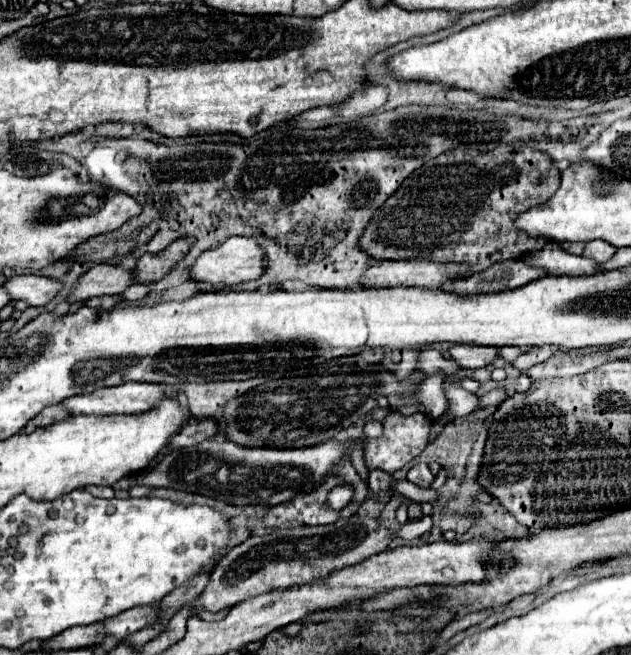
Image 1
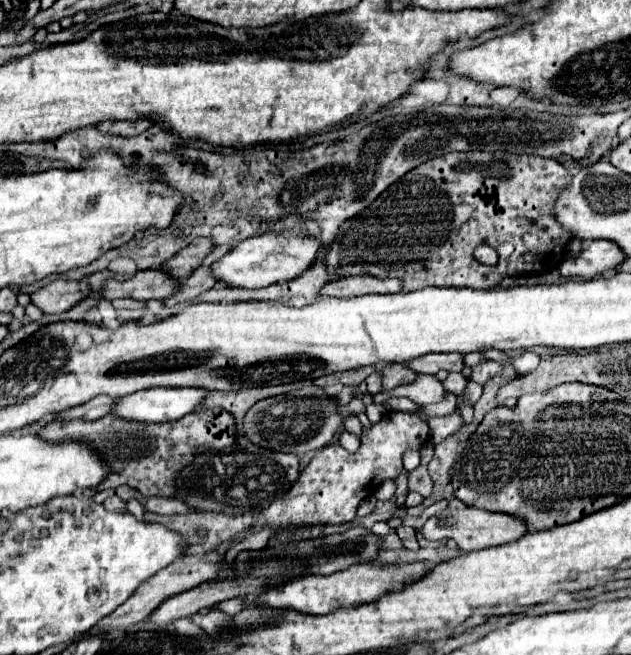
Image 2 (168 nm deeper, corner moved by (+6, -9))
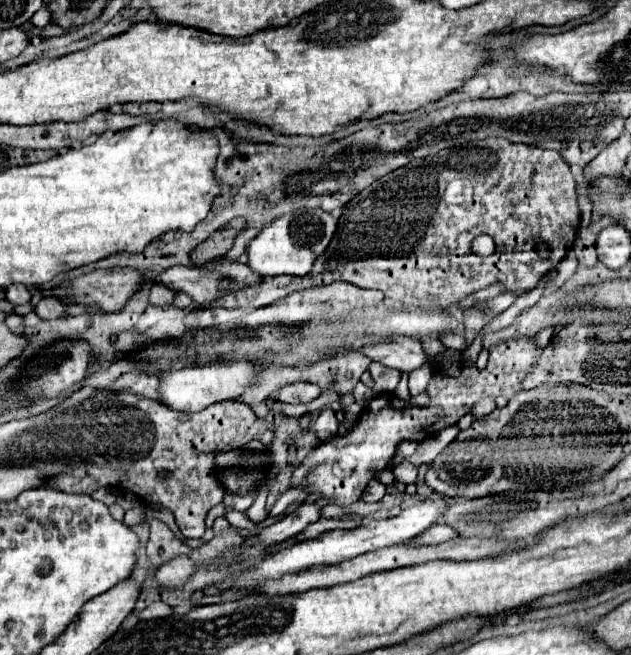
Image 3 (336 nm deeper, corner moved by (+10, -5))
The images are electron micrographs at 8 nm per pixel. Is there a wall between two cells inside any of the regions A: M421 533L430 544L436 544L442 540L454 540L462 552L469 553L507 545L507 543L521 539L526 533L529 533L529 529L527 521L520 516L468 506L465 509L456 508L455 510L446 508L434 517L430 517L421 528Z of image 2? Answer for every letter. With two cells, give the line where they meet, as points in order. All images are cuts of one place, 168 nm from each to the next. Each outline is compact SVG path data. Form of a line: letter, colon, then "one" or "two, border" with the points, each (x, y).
A: one

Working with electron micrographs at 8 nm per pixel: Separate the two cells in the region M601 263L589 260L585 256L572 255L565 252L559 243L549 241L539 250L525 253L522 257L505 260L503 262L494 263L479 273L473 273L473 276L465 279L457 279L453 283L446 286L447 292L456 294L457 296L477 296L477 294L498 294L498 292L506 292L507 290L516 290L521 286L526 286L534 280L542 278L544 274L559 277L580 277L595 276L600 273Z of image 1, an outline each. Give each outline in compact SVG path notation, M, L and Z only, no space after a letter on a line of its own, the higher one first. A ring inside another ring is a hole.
M549 241L539 250L515 257L515 261L539 268L544 274L559 277L595 276L602 271L601 263L589 260L585 256L565 252L559 243Z
M515 259L494 263L479 273L465 279L457 279L446 286L447 292L457 296L477 296L477 294L498 294L516 290L534 280L542 278L544 272L536 267L519 263Z

